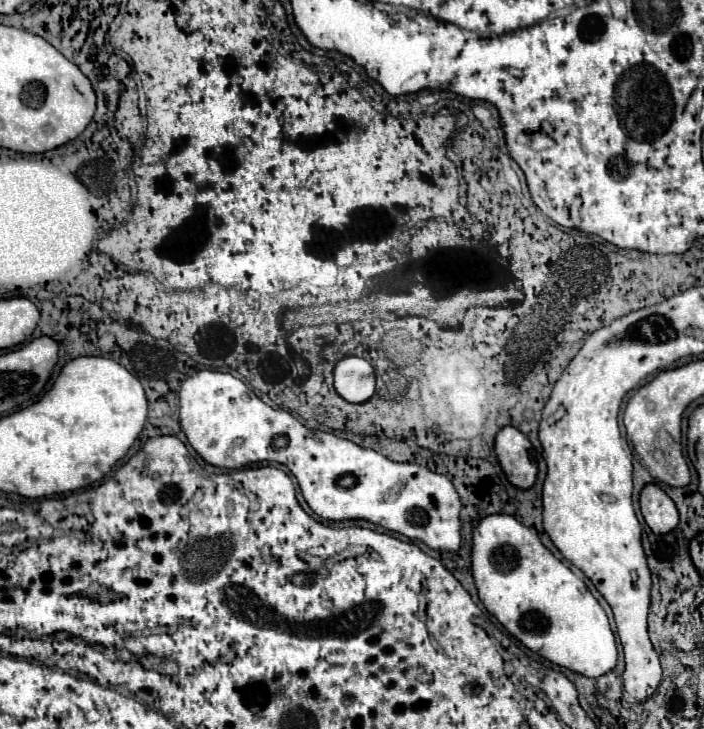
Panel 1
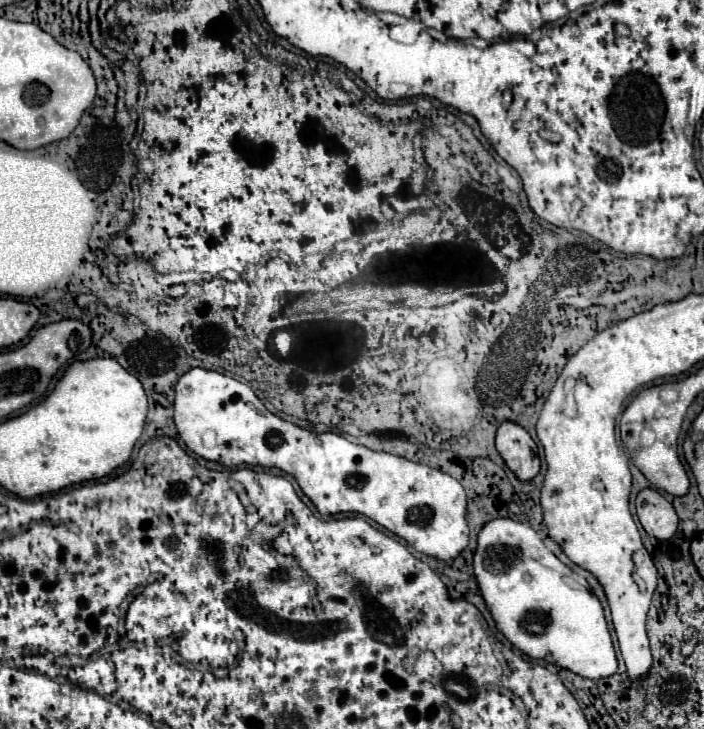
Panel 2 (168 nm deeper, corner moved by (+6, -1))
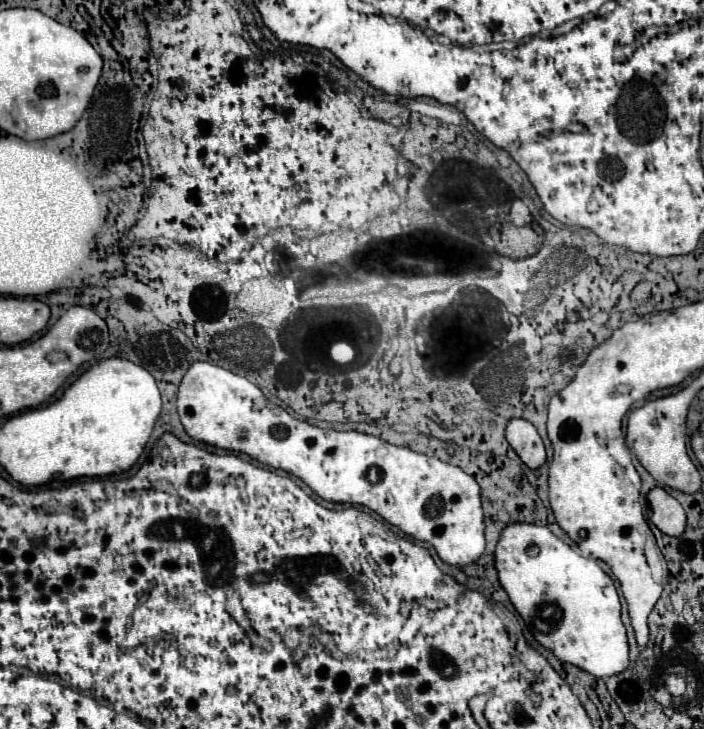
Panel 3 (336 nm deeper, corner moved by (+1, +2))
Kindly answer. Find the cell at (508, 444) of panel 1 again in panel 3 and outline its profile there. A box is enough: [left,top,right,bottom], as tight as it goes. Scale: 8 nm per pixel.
[506,419,546,469]

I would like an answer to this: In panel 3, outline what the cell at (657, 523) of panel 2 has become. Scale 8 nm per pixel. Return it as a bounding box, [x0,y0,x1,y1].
[648,487,686,537]

